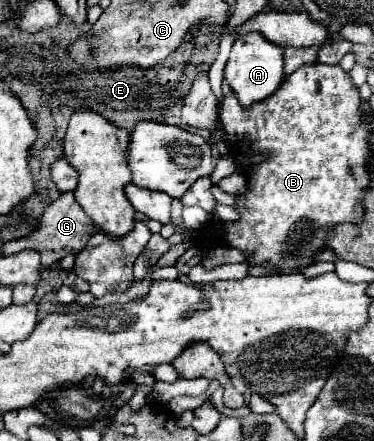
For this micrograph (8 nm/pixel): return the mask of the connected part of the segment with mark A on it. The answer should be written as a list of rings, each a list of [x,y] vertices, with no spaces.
[[[246,33],[234,41],[230,59],[226,63],[224,75],[234,95],[238,97],[242,107],[250,107],[252,103],[264,101],[282,85],[282,47],[266,41],[260,33]]]

